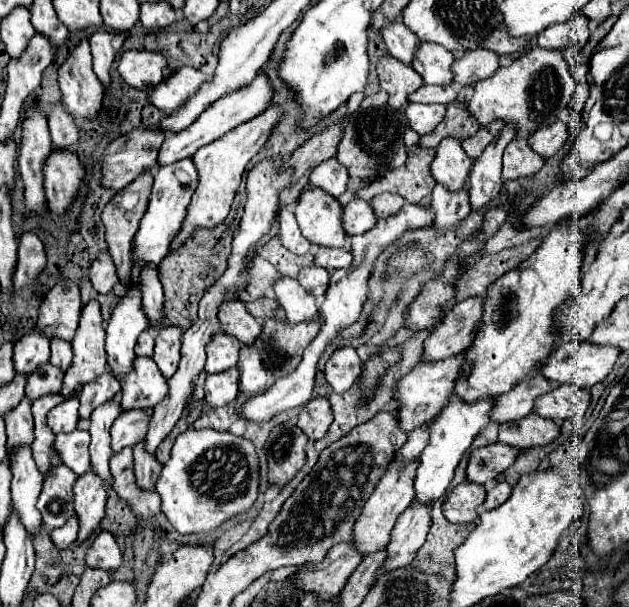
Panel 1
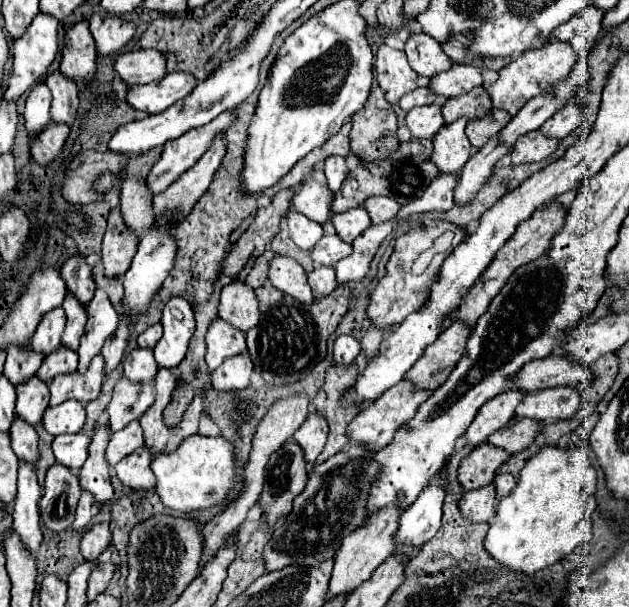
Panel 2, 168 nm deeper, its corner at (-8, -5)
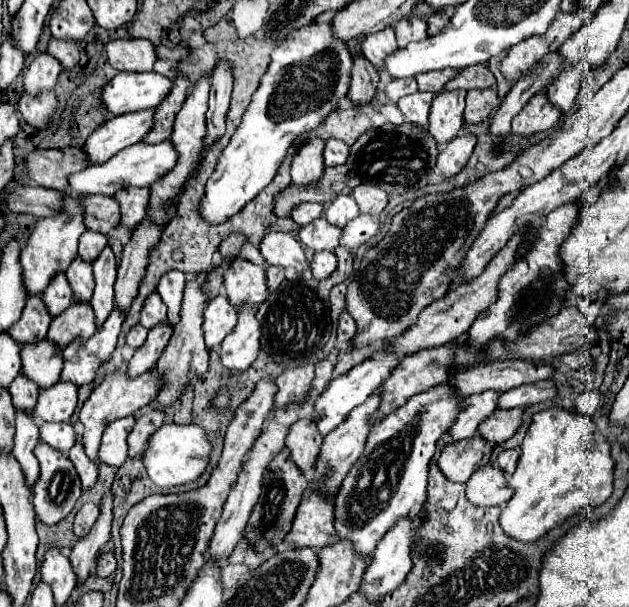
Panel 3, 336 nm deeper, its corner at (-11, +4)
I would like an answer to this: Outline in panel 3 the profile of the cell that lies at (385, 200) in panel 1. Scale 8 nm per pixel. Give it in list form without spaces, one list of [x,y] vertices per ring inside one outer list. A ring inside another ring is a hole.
[[[371,184],[355,186],[351,196],[359,204],[361,214],[373,214],[373,216],[381,214],[389,202],[389,194],[377,186],[371,186]]]

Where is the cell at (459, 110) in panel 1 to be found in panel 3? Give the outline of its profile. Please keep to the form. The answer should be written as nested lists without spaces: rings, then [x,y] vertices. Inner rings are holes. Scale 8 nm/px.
[[[479,64],[479,66],[467,66],[459,70],[457,76],[447,82],[445,90],[457,90],[457,88],[473,90],[473,88],[487,88],[487,86],[495,88],[495,78],[487,64]]]

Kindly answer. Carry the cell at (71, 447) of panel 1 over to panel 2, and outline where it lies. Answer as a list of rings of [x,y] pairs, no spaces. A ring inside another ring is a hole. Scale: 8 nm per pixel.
[[[76,433],[76,435],[58,435],[52,443],[56,461],[62,463],[64,467],[72,469],[74,473],[78,473],[82,469],[82,465],[88,459],[88,445],[90,445],[90,437],[84,433]]]

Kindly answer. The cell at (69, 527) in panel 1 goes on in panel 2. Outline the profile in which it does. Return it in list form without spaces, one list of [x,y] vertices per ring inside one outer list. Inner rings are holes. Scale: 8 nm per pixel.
[[[82,491],[82,499],[78,503],[78,509],[76,509],[76,519],[72,523],[72,529],[74,531],[86,531],[92,523],[92,519],[98,515],[100,507],[96,507],[96,503],[92,503],[92,497],[88,497],[86,491]]]

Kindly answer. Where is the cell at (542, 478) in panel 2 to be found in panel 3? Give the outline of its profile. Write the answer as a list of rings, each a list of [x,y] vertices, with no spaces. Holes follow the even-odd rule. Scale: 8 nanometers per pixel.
[[[555,406],[535,412],[521,444],[517,470],[509,476],[515,494],[499,518],[503,530],[511,538],[521,538],[521,542],[541,538],[581,508],[603,504],[613,492],[613,470],[611,444],[589,416]]]

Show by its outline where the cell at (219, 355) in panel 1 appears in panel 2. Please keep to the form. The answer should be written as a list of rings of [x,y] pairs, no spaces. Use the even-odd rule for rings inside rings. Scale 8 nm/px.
[[[216,319],[210,325],[210,329],[206,333],[206,343],[208,343],[206,363],[212,371],[216,367],[220,367],[224,359],[246,351],[246,335],[242,331],[238,331],[236,327],[230,327],[222,319]]]

